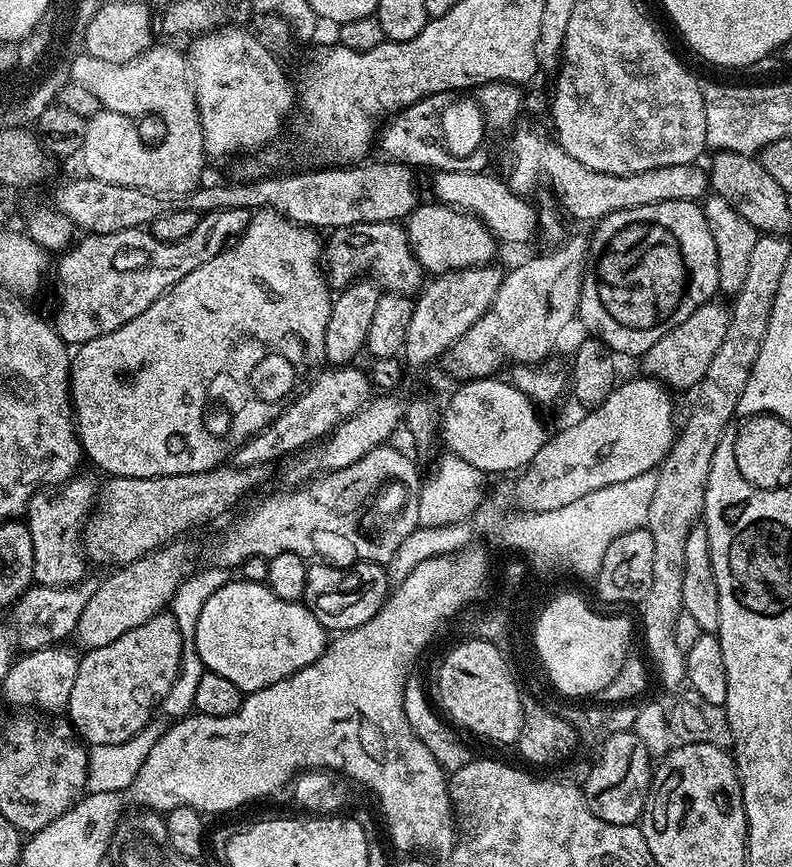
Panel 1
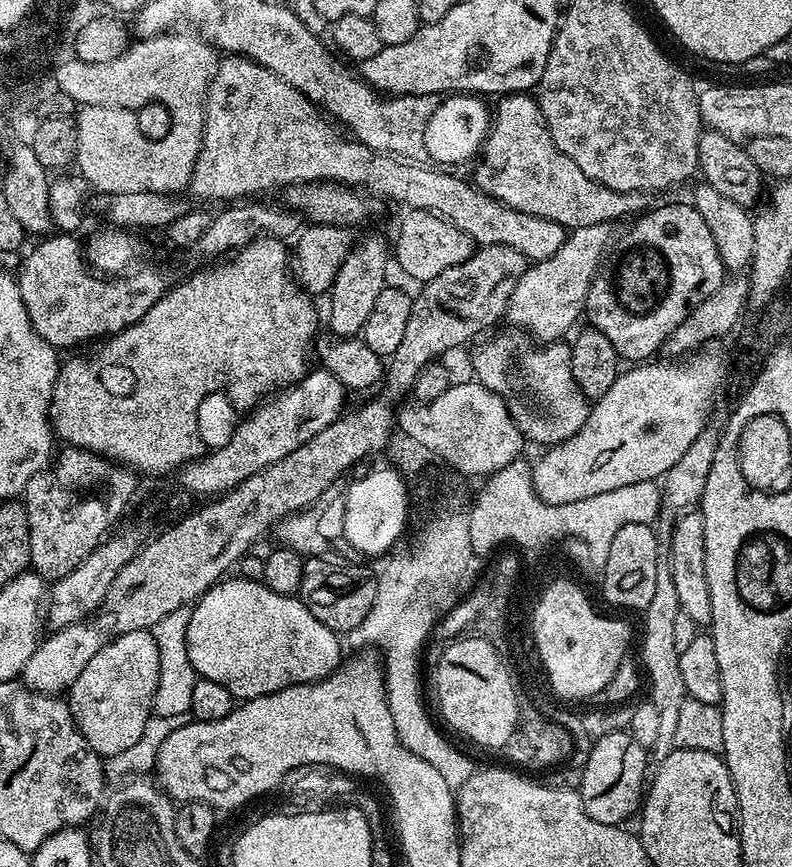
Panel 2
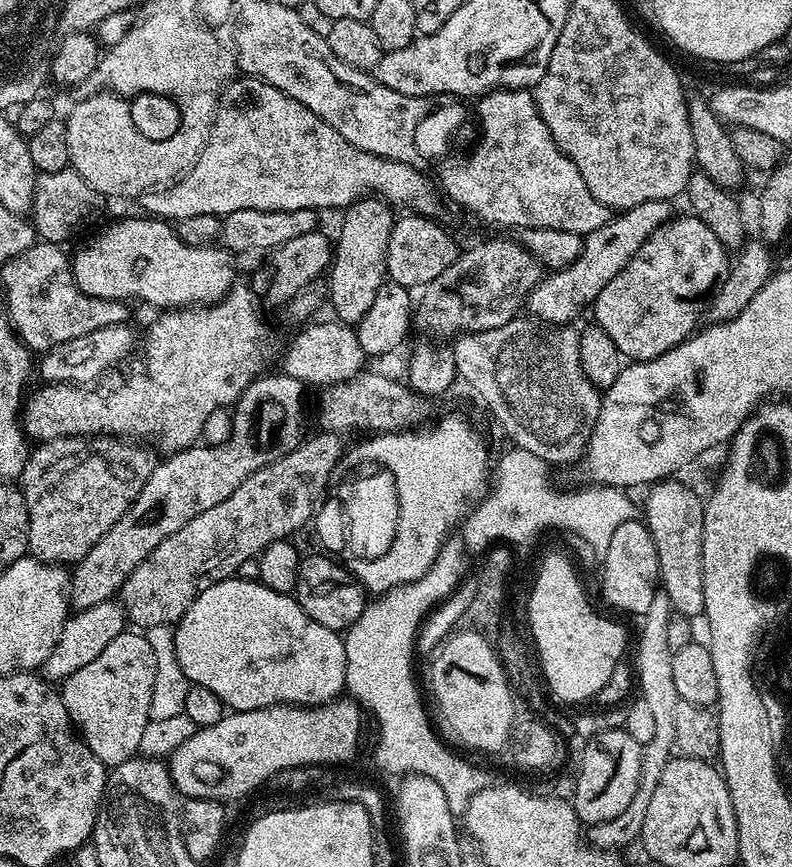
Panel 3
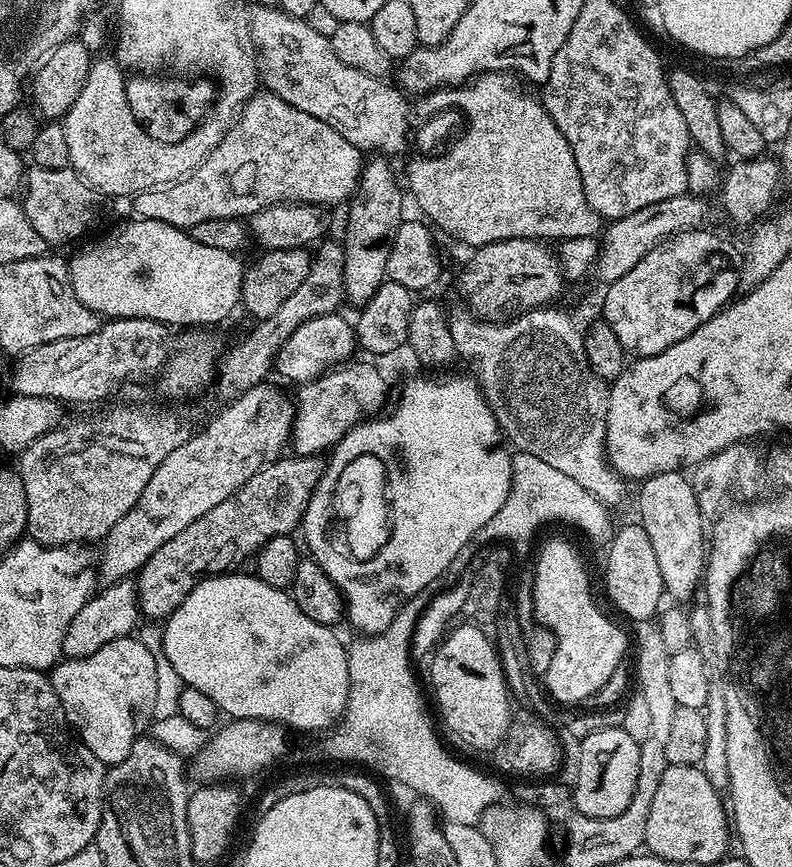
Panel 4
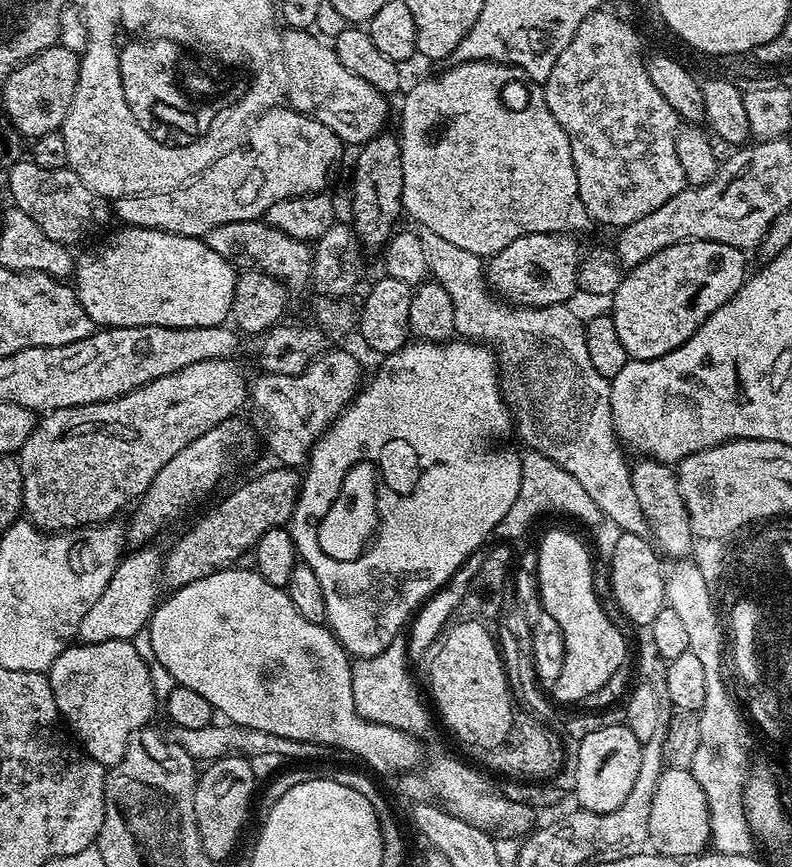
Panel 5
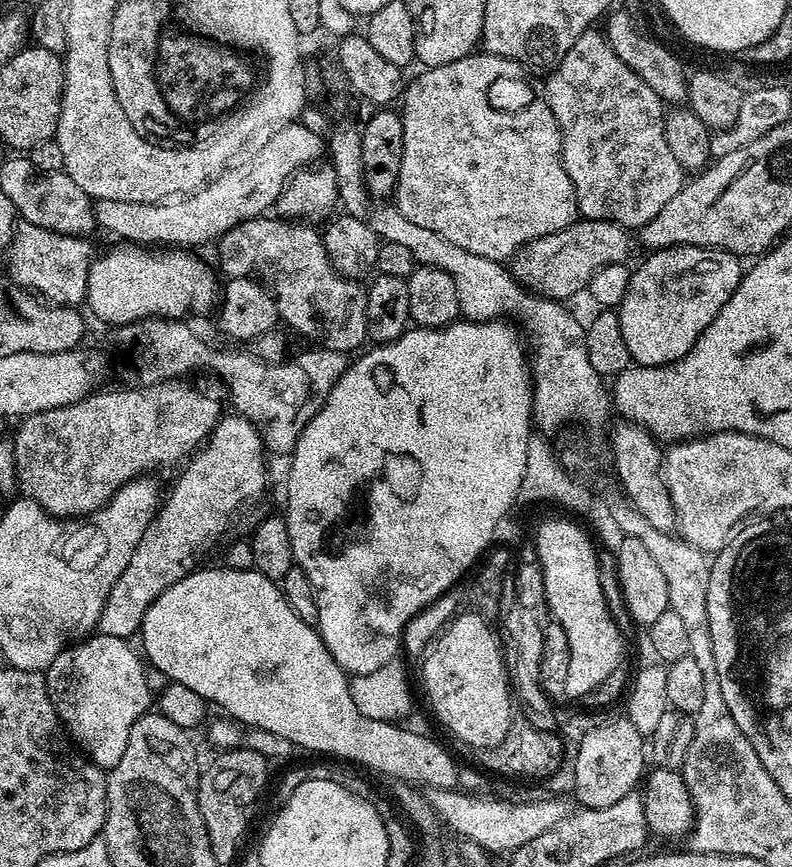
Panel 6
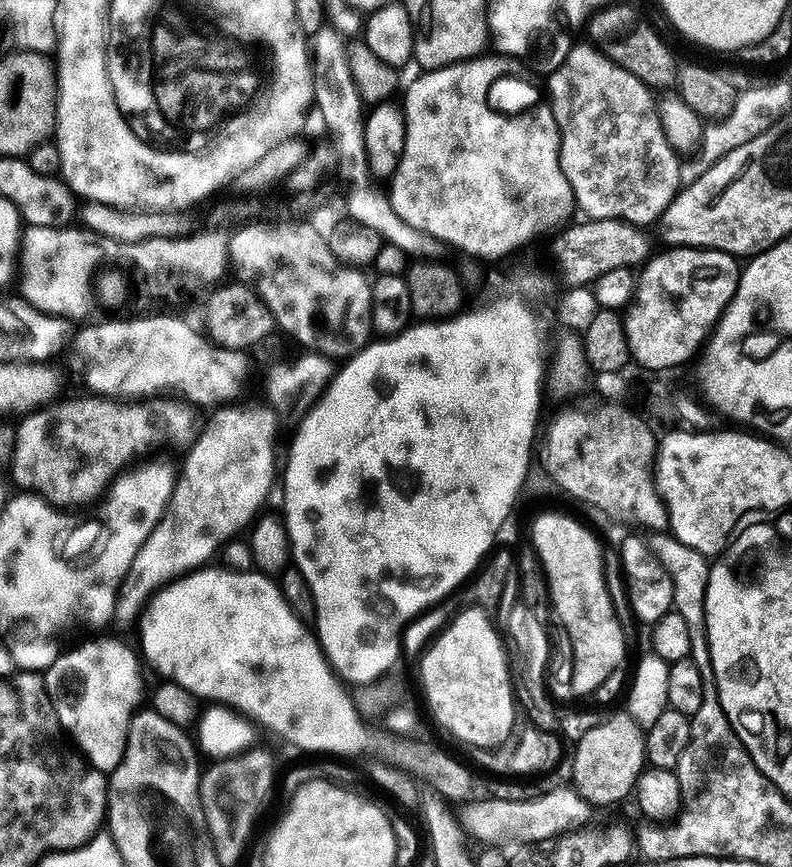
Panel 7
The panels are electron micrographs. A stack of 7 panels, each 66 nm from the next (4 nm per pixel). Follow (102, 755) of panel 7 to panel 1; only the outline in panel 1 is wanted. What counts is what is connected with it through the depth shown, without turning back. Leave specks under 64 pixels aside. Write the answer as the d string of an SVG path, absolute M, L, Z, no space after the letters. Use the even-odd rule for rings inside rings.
M161 614L150 618L142 626L134 626L126 634L122 634L122 638L110 642L110 646L85 651L80 656L78 678L74 678L74 690L70 690L66 709L67 719L78 733L79 739L89 745L118 744L138 734L153 719L151 708L159 709L164 696L174 686L182 653L182 634L179 633L178 622L171 614Z

